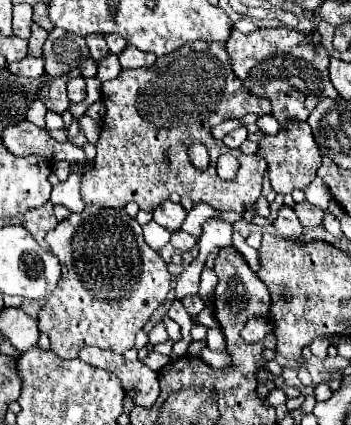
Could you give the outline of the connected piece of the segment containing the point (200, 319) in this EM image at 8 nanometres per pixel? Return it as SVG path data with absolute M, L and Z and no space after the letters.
M208 307L194 317L194 323L196 325L206 325L206 327L220 327L218 321L216 321L216 317L214 317L214 311L208 309Z

